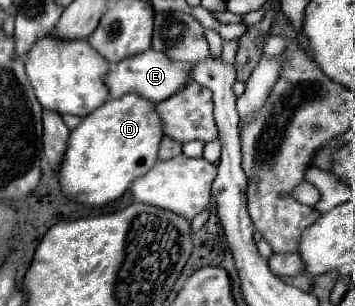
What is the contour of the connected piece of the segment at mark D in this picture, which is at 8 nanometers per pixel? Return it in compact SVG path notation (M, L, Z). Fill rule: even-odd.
M125 94L123 98L111 98L71 132L63 164L59 168L61 188L69 198L89 204L103 206L123 196L127 186L147 174L157 164L159 144L163 140L163 124L155 104L139 94Z

